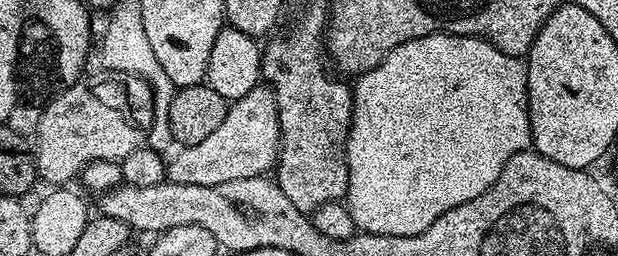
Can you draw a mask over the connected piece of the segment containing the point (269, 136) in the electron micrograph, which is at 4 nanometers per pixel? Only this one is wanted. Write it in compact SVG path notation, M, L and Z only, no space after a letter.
M257 85L246 93L246 97L231 100L226 121L210 133L210 137L198 141L193 147L180 147L177 155L170 159L166 175L171 182L182 185L222 185L222 181L238 181L238 177L258 177L268 175L276 166L280 154L280 118L276 93L267 85Z

